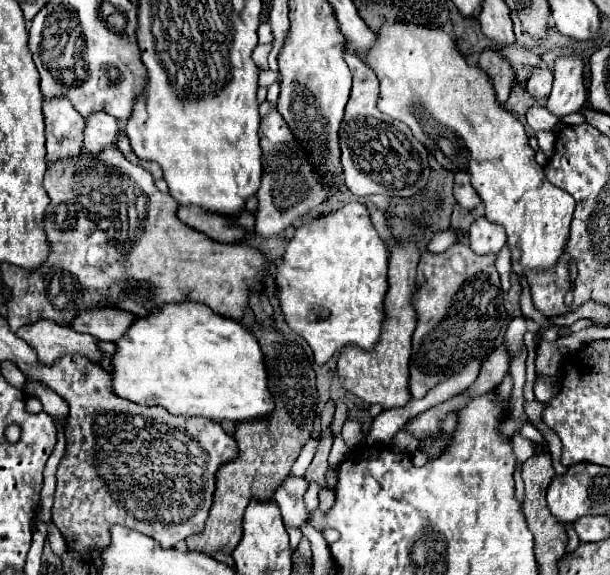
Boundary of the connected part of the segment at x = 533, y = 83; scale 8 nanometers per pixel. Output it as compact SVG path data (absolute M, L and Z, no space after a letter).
M537 68L531 78L527 80L527 86L525 90L533 96L533 98L544 98L548 96L553 82L553 73L548 68Z

